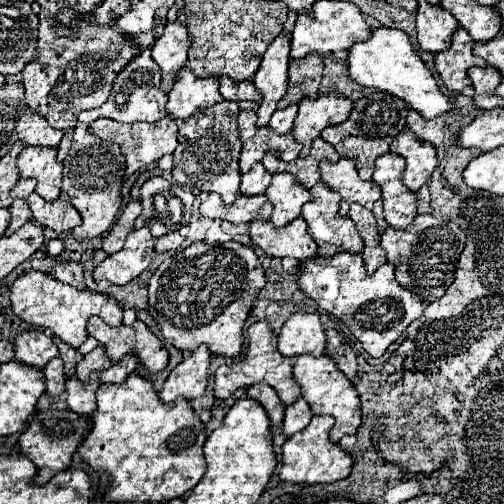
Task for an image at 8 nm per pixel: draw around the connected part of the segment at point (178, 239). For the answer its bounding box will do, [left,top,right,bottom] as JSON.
[156,232,184,254]

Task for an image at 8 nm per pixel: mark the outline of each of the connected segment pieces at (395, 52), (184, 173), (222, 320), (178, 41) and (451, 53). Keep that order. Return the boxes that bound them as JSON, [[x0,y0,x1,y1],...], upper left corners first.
[[348,28,454,120],[172,102,242,204],[148,240,266,356],[152,22,190,92],[436,28,486,92]]

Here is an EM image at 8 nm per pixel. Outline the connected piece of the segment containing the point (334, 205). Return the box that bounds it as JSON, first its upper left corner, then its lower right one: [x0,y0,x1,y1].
[302,182,364,256]

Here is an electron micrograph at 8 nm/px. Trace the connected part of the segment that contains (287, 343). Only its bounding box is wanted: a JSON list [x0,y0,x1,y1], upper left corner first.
[278,312,326,358]

